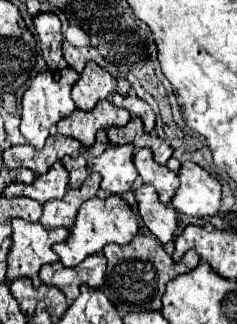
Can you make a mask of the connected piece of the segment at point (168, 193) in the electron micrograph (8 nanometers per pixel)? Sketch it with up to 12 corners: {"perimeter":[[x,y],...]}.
{"perimeter":[[137,149],[135,167],[143,183],[155,187],[159,199],[169,203],[179,179],[153,159],[151,149]]}

